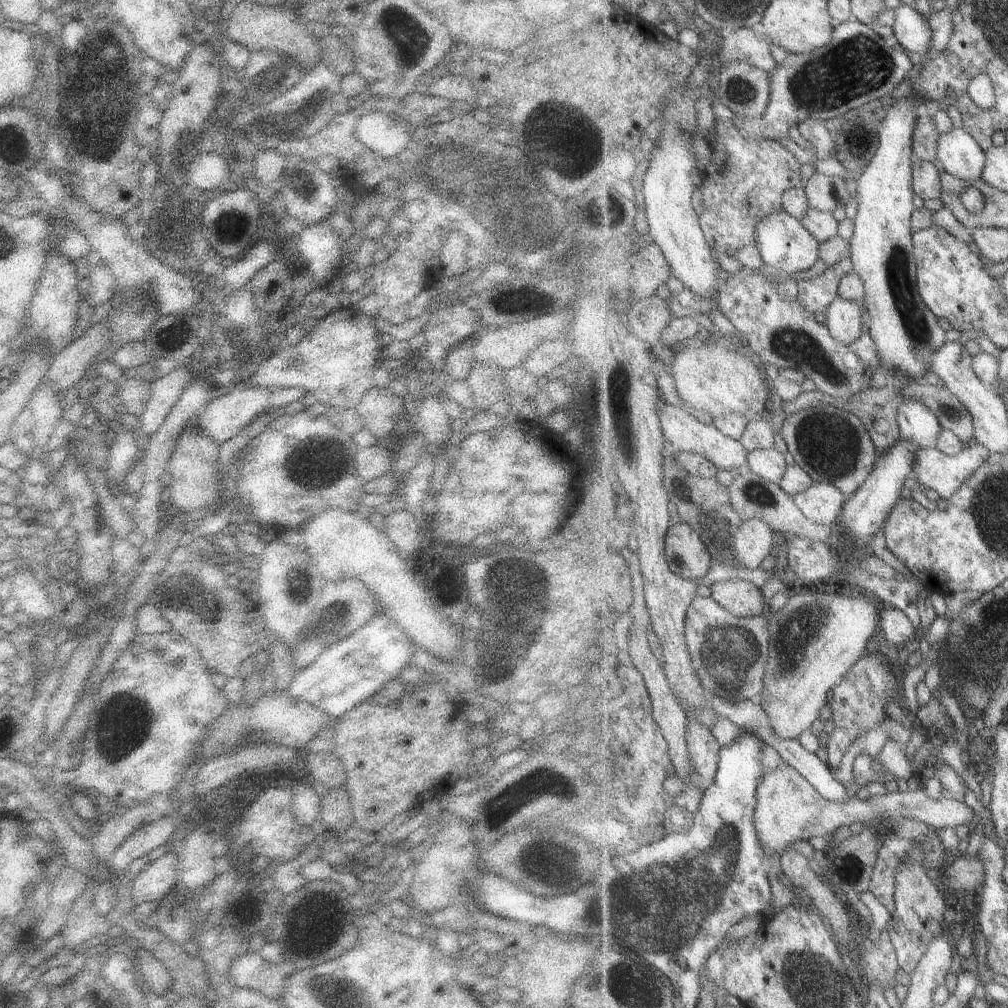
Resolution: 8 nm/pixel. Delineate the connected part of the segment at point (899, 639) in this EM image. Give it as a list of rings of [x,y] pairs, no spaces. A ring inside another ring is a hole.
[[[886,607],[881,613],[881,630],[882,637],[890,642],[898,644],[906,644],[912,640],[919,639],[920,630],[907,612],[902,609],[894,609]]]

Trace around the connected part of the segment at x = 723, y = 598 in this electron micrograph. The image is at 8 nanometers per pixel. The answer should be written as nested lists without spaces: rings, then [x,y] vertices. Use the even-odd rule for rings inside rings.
[[[742,577],[718,581],[712,587],[712,596],[718,604],[742,618],[762,614],[766,606],[762,590]]]

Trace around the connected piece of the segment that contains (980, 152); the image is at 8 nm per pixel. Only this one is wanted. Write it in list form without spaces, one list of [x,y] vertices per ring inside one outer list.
[[[965,128],[942,134],[935,162],[942,171],[969,181],[979,181],[985,174],[988,156],[985,148]]]

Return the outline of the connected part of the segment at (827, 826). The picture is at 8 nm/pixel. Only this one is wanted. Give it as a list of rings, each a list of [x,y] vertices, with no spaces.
[[[785,764],[774,770],[766,770],[759,784],[758,806],[755,819],[757,831],[761,837],[762,846],[767,856],[779,853],[781,856],[790,851],[790,846],[798,840],[812,840],[814,836],[828,839],[839,828],[849,827],[854,822],[881,821],[890,817],[906,817],[927,822],[929,825],[943,829],[944,827],[959,827],[974,822],[974,809],[965,801],[949,799],[945,796],[939,799],[928,797],[923,788],[912,786],[906,792],[886,793],[876,795],[868,800],[854,797],[847,803],[828,800],[796,767]]]

